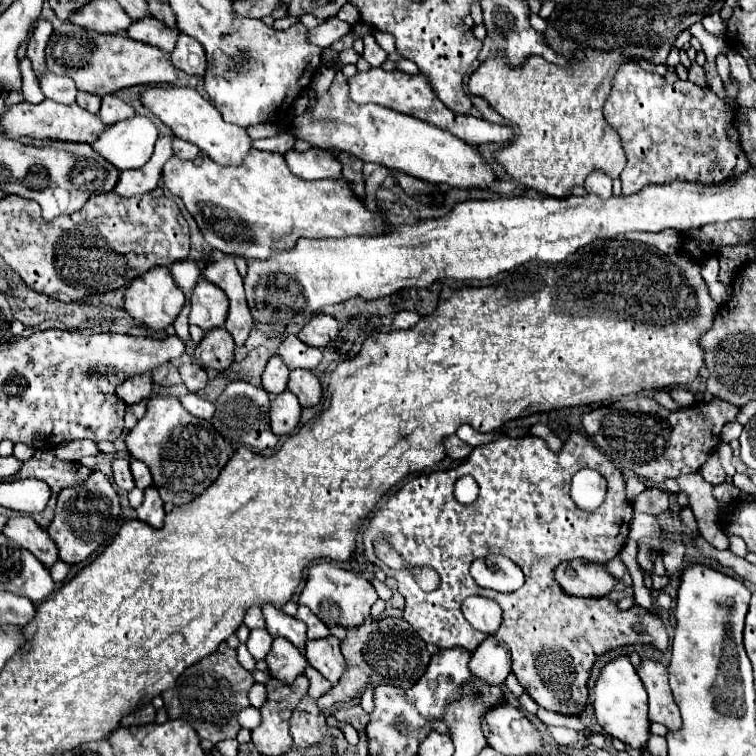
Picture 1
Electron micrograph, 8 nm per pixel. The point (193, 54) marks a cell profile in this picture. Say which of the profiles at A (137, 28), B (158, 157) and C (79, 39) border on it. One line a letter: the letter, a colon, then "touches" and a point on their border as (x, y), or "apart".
A: touches (175, 44)
B: apart
C: touches (172, 62)

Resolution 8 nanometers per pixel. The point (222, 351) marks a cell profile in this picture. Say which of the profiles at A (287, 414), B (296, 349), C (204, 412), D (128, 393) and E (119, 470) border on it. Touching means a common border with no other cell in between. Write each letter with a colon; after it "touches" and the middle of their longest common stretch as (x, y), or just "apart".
A: apart
B: apart
C: apart
D: apart
E: apart

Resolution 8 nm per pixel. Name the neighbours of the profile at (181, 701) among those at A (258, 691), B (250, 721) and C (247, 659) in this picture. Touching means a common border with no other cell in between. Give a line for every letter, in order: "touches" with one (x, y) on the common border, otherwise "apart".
A: touches (248, 693)
B: touches (237, 714)
C: touches (240, 663)

